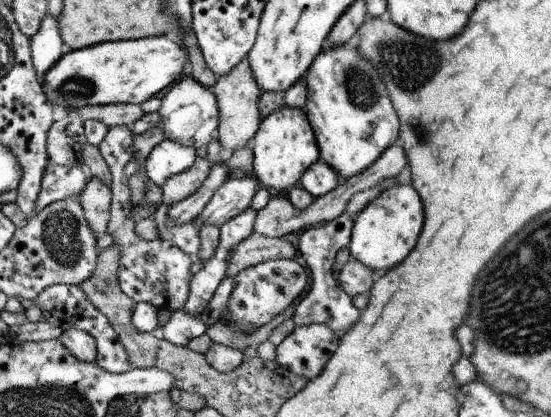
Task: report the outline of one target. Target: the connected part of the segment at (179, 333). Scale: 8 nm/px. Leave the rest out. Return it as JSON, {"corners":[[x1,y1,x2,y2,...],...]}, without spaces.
{"corners":[[179,308,171,314,161,332,164,338,173,344,187,347,189,340,205,335,207,328,205,322,201,322,200,316,191,316,185,312,185,308]]}

